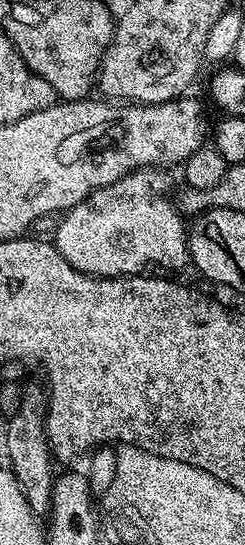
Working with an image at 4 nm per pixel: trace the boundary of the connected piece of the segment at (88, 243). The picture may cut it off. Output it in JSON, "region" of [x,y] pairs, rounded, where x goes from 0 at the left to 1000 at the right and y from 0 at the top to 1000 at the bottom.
{"region":[[[665,308],[555,310],[494,332],[396,347],[273,393],[241,448],[261,473],[322,501],[380,508],[518,508],[592,499],[604,479],[669,494],[771,484],[759,406],[669,352],[686,325]]]}

